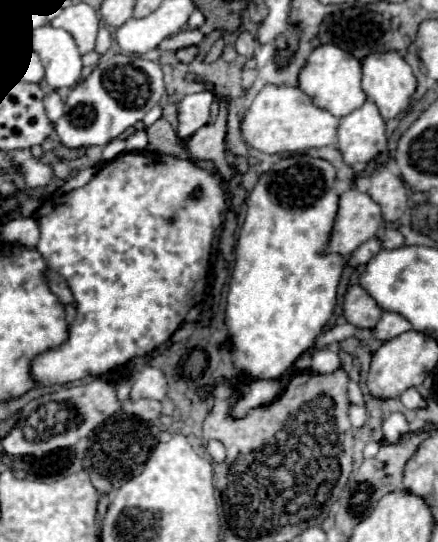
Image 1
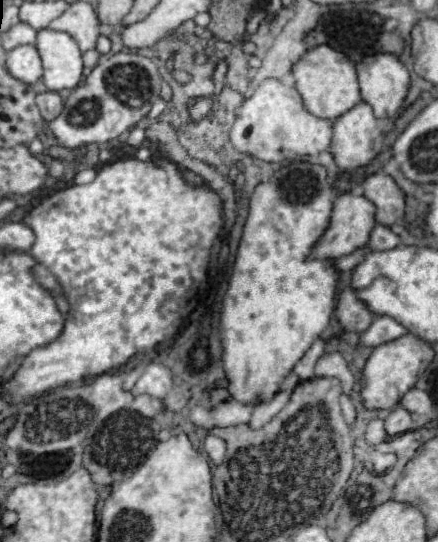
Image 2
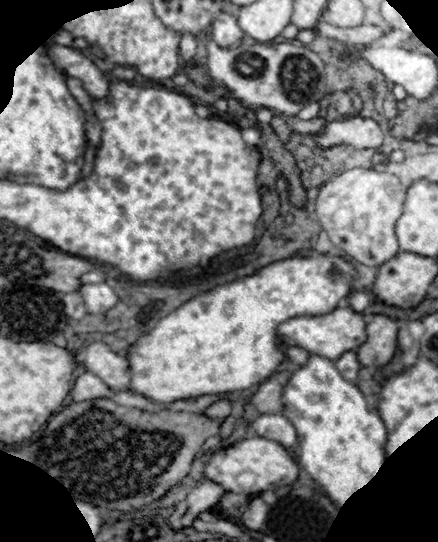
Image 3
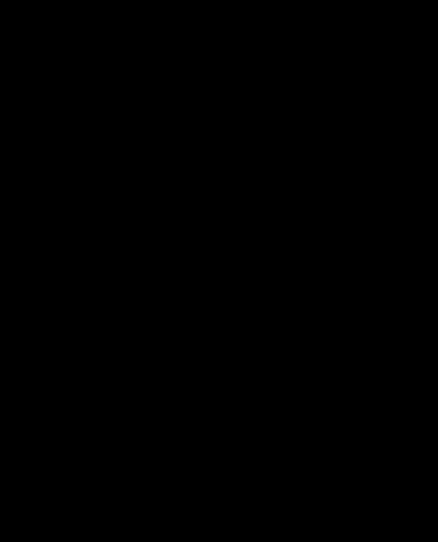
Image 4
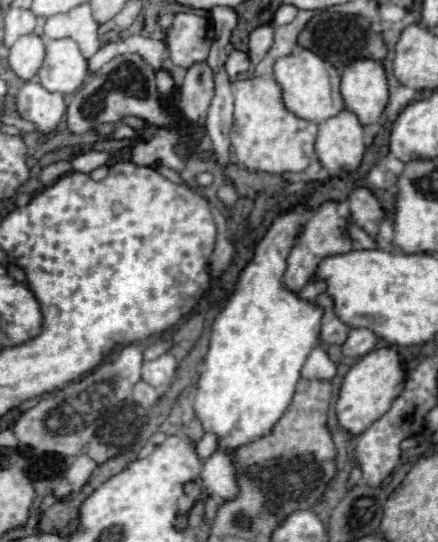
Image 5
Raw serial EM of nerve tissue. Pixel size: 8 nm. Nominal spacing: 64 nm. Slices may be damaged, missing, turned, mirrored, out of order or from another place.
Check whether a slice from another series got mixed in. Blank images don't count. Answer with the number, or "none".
none

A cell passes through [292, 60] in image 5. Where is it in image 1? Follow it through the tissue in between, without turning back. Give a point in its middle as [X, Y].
[333, 78]

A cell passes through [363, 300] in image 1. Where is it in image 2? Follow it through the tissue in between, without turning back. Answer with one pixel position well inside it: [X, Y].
[352, 312]

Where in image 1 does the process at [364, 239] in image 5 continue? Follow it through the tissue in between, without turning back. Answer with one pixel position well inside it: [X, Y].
[392, 239]

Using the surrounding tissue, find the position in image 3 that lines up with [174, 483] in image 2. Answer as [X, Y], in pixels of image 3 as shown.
[32, 381]

